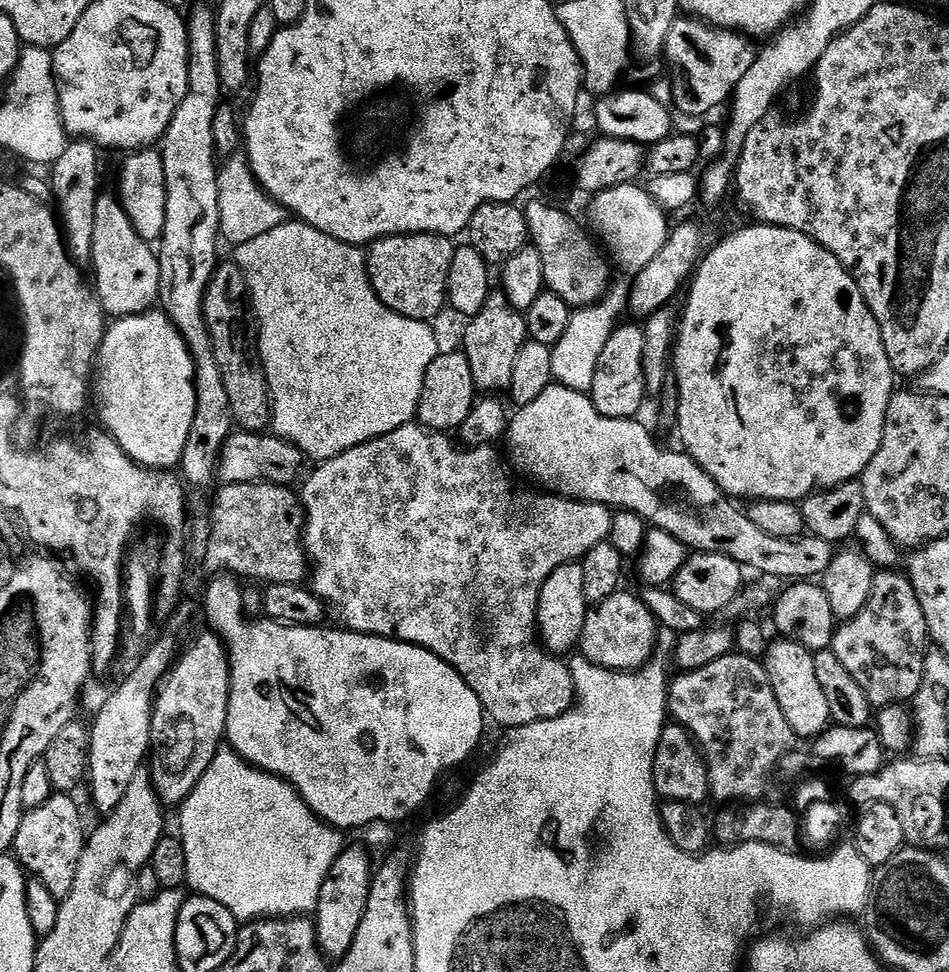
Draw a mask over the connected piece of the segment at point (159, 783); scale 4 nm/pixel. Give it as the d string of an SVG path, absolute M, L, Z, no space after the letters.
M211 630L204 633L179 653L172 665L172 671L164 678L160 691L156 693L156 703L152 706L152 746L146 761L146 767L152 774L152 785L161 804L179 806L198 786L202 774L210 770L210 762L222 750L228 727L228 703L230 702L230 678L232 667L228 661L228 648L224 641Z

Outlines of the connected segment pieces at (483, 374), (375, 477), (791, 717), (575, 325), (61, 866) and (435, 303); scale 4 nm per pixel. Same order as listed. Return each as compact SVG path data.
M502 290L489 291L480 313L471 317L464 328L462 351L470 362L470 374L474 374L477 389L484 394L492 394L495 388L511 389L514 374L514 358L518 350L527 344L528 321L525 313L518 311Z
M413 422L362 446L354 446L354 450L346 450L346 454L338 454L338 458L317 463L313 467L316 469L307 473L308 481L306 476L303 481L304 492L302 491L302 535L310 565L311 591L315 592L333 613L336 611L337 618L341 620L339 623L347 631L362 632L365 636L381 636L387 640L400 640L403 644L417 644L418 647L430 650L438 658L445 660L462 677L466 686L470 686L470 690L478 694L478 702L482 702L487 719L491 723L493 720L494 723L501 724L504 730L553 720L574 707L576 683L571 667L538 643L536 615L543 583L550 578L554 570L558 570L564 564L583 561L584 555L594 550L594 546L607 541L614 515L613 509L607 504L595 504L589 500L570 500L567 496L545 494L540 490L523 492L522 489L516 488L515 482L508 477L509 469L502 456L500 461L495 447L466 448L457 446L454 440L452 445L451 439L453 440L451 435L433 432L431 428Z
M776 638L776 641L773 639L766 648L762 657L762 663L766 674L770 678L770 686L774 690L774 698L778 698L778 706L782 706L782 714L790 726L793 737L800 739L801 736L805 742L811 742L823 734L832 724L832 715L830 714L830 705L826 702L822 685L818 683L818 678L814 671L813 652L806 646L802 646L793 640Z
M617 279L608 289L607 295L597 304L589 308L577 308L570 318L570 326L566 326L566 334L551 345L552 349L552 379L557 384L567 388L577 388L579 392L587 393L594 382L594 370L598 370L598 358L602 358L602 350L606 342L610 342L610 334L621 323L623 312L630 308L632 285L627 279Z
M53 794L36 809L25 811L14 845L14 855L23 864L25 873L40 880L58 902L65 900L74 886L74 874L78 874L78 862L86 839L80 808L72 799L68 794Z
M415 232L409 236L383 236L381 240L374 240L366 248L368 277L372 289L390 310L411 320L435 321L435 316L448 304L448 275L453 251L454 244L449 237L435 236L429 232Z

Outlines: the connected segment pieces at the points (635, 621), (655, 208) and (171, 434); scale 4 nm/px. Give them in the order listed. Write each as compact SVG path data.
M621 590L589 611L578 648L585 660L598 666L615 672L634 672L648 663L657 651L658 625L639 595L631 596L627 590Z
M639 183L614 186L604 192L595 193L591 200L592 209L588 212L589 218L592 219L591 231L598 237L599 243L606 249L611 263L617 269L620 267L629 274L641 272L658 255L658 250L666 246L670 216L659 202L654 200L647 187Z
M149 309L142 315L119 317L109 325L96 355L92 404L96 406L101 425L136 464L157 470L172 470L179 465L197 405L195 368L185 340L164 312Z

